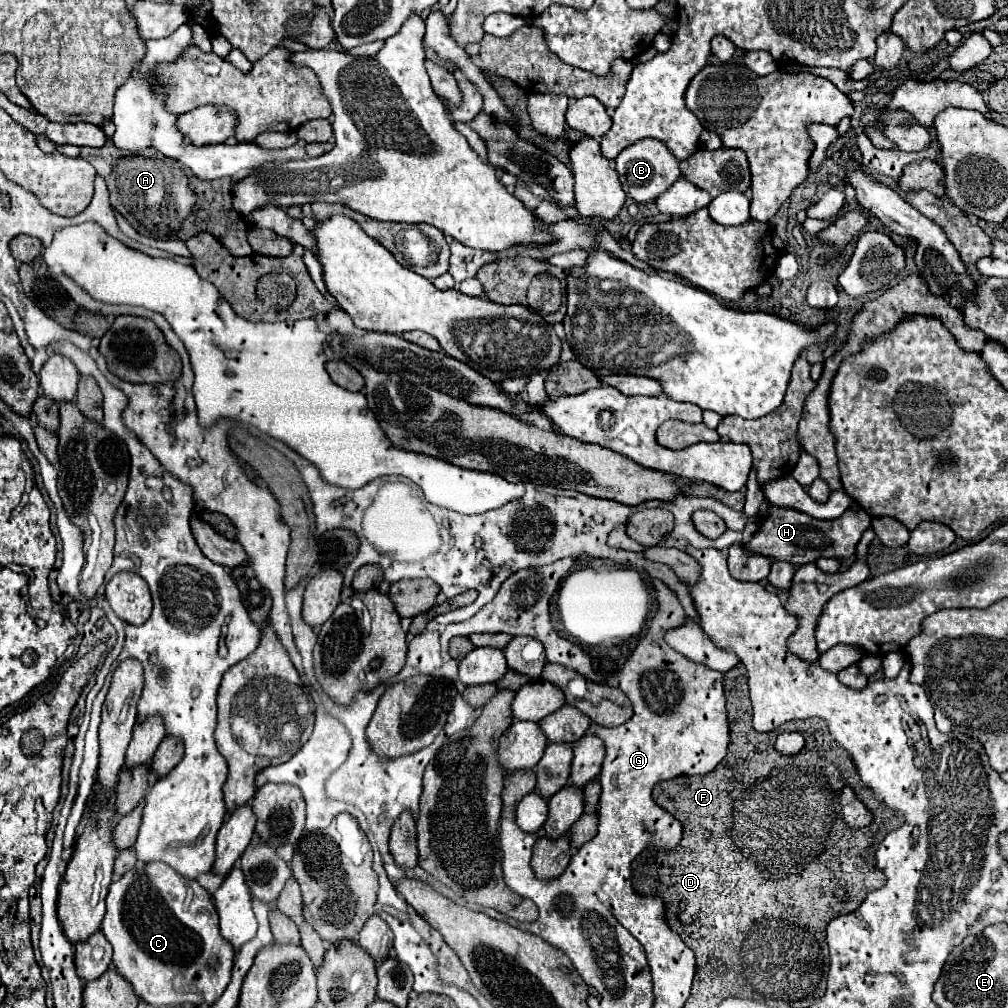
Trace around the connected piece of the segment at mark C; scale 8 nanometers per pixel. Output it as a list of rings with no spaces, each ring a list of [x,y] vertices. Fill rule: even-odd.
[[[166,863],[138,865],[110,885],[110,891],[106,895],[102,931],[114,949],[112,961],[116,965],[116,971],[126,977],[132,983],[136,995],[152,1007],[212,1005],[230,983],[236,951],[220,935],[218,913],[208,891],[200,887],[198,881],[186,879],[172,867],[166,867]],[[188,891],[192,891],[192,901],[186,907]]]

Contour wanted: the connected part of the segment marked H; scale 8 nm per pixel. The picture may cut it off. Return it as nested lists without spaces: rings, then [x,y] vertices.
[[[770,505],[768,515],[762,519],[760,529],[750,539],[750,543],[746,543],[746,549],[752,553],[766,555],[770,559],[788,561],[792,565],[814,563],[818,557],[846,559],[856,553],[856,545],[868,527],[870,527],[870,517],[862,509],[860,511],[848,509],[844,515],[832,521],[820,521],[796,509],[782,509]]]

